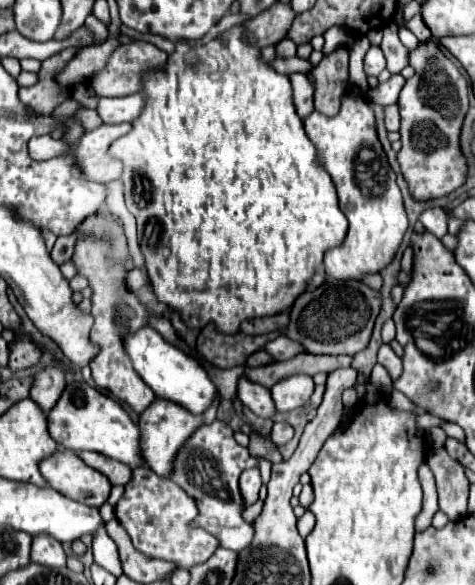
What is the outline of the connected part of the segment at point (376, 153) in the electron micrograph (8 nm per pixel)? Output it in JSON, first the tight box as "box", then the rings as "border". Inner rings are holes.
{"box":[305,95,409,281],"border":[[[343,95],[339,115],[323,117],[313,111],[305,121],[305,133],[317,147],[317,161],[333,179],[339,207],[349,219],[345,243],[325,253],[325,275],[337,281],[361,281],[363,275],[381,273],[393,261],[409,219],[395,181],[397,175],[389,167],[375,133],[373,109],[363,97]]]}

